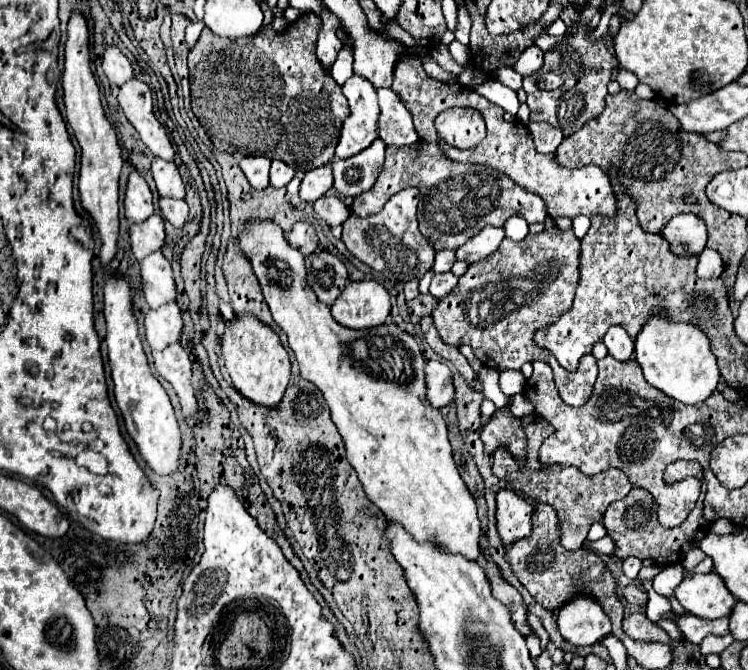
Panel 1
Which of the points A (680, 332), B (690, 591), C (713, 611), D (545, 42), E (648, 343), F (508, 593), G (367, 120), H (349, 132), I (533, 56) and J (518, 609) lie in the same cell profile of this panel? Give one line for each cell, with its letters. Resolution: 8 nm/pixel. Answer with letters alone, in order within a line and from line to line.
A E
B C
D
F J
G H
I

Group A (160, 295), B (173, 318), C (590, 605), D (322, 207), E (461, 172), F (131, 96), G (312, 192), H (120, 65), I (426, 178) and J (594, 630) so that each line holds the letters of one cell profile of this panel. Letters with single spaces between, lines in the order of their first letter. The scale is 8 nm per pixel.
A
B
C J
D
E I
F
G
H

